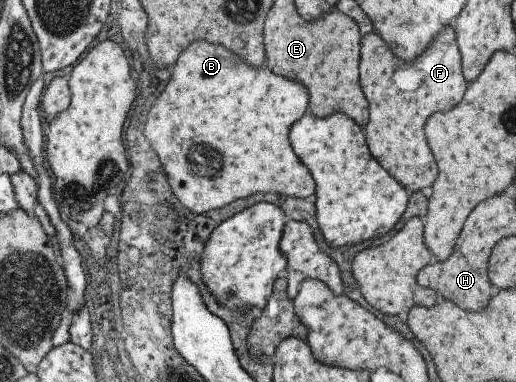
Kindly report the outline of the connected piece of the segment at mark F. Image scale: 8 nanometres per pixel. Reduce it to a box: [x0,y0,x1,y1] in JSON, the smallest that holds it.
[359,27,467,191]

